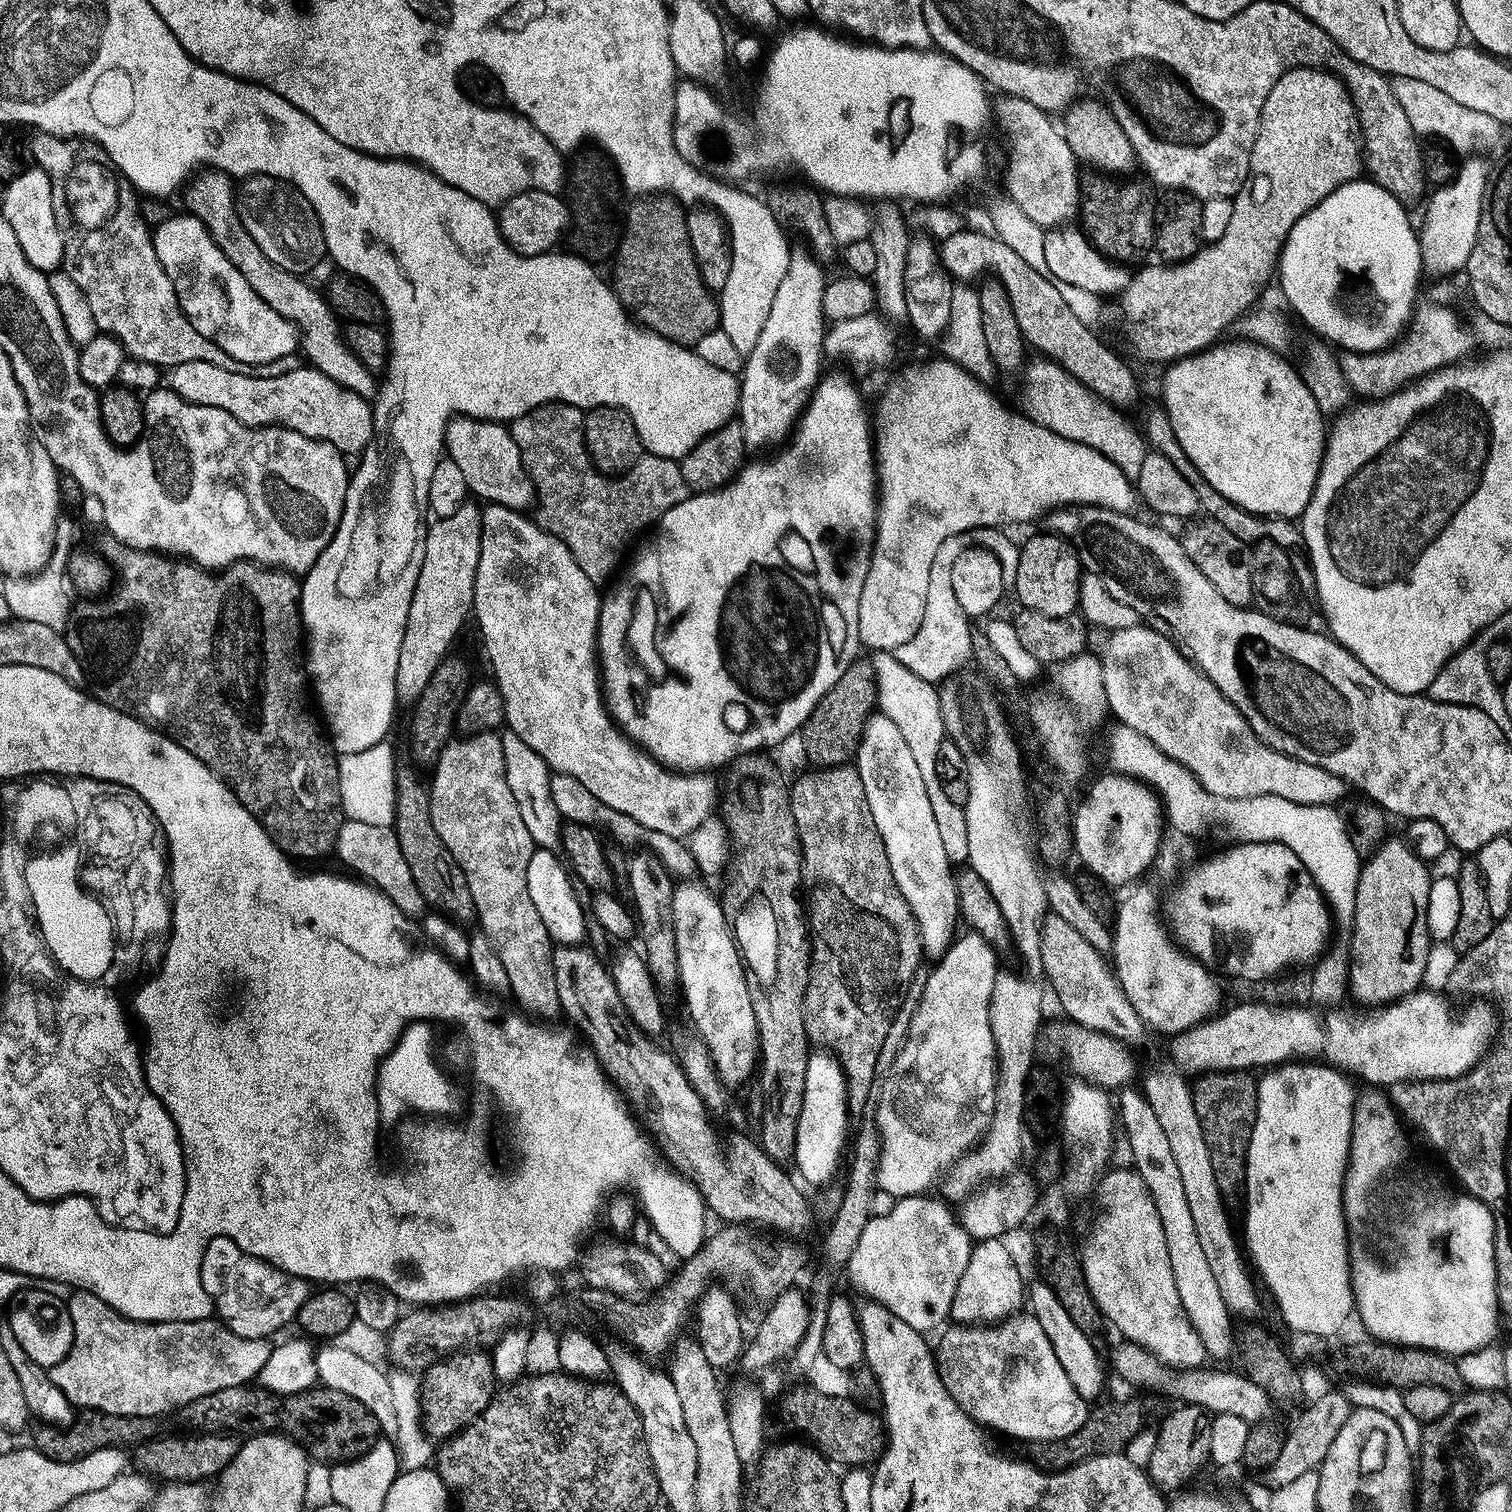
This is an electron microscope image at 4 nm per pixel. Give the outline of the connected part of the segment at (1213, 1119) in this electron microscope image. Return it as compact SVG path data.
M1209 1070L1197 1075L1191 1085L1192 1097L1194 1098L1194 1110L1200 1119L1202 1134L1206 1138L1206 1150L1210 1150L1210 1166L1214 1166L1214 1178L1220 1188L1221 1196L1231 1198L1239 1197L1244 1187L1244 1171L1246 1170L1246 1158L1248 1157L1248 1147L1250 1138L1254 1130L1256 1121L1256 1111L1258 1110L1258 1083L1257 1077L1248 1070Z

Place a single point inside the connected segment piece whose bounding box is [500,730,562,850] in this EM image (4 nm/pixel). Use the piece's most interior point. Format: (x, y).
(527, 774)

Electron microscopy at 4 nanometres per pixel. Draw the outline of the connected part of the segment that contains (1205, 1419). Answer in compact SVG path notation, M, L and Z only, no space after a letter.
M1181 1403L1165 1418L1156 1432L1152 1453L1148 1456L1146 1471L1148 1479L1165 1493L1172 1494L1175 1488L1186 1483L1205 1463L1209 1463L1210 1426L1212 1416L1201 1405Z

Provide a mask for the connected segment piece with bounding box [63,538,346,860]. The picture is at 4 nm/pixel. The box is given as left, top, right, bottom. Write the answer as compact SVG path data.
M115 538L107 539L101 542L98 552L118 573L118 583L111 589L112 596L105 595L103 599L88 598L85 599L85 604L77 603L71 609L71 621L63 631L74 658L78 658L86 684L88 680L87 687L102 703L116 708L119 712L125 712L127 716L135 716L145 721L149 728L163 732L182 750L194 754L198 762L205 764L219 780L227 784L228 789L236 795L236 801L263 826L264 833L275 842L281 852L292 858L302 856L310 860L316 860L327 852L331 853L336 847L340 824L346 817L340 801L338 756L318 720L316 725L316 720L312 717L310 688L306 683L305 669L302 667L302 621L299 601L301 581L293 573L263 564L253 564L251 560L239 560L236 564L229 564L228 567L216 571L205 570L184 558L159 552L144 552Z

